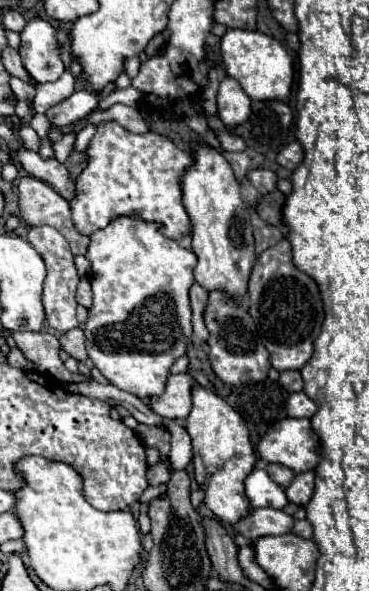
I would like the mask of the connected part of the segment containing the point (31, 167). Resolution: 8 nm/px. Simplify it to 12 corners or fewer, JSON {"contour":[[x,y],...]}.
{"contour":[[17,151],[21,167],[67,201],[75,181],[57,159],[43,161],[39,153]]}

